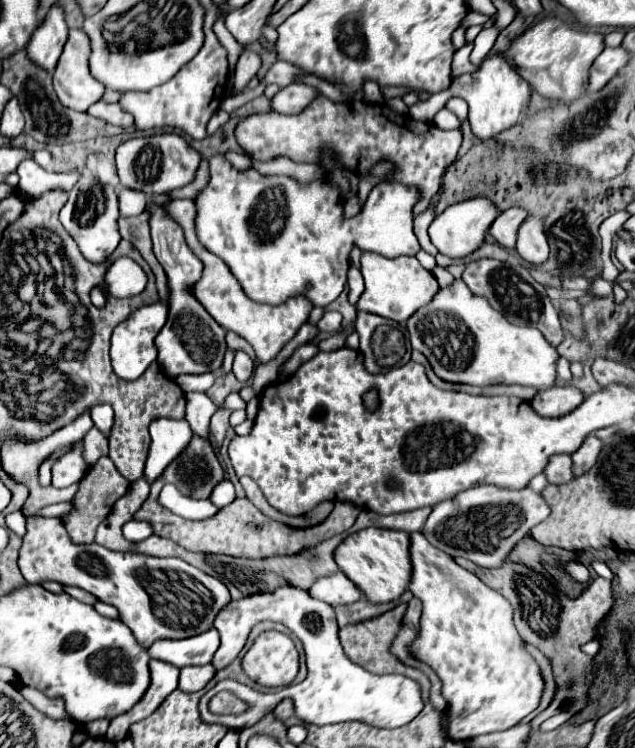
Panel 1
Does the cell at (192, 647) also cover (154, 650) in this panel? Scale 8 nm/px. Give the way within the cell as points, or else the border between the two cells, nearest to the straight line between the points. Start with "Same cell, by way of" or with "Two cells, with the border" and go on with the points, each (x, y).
Same cell, by way of (173, 648)

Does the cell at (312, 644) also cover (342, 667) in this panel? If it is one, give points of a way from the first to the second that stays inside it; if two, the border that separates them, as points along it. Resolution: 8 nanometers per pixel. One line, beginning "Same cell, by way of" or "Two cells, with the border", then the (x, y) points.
Same cell, by way of (334, 661)

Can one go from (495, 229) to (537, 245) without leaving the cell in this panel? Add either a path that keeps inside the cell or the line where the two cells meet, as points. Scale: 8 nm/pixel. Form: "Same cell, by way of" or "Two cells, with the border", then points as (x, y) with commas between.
Two cells, with the border (514, 252), (514, 249), (517, 244), (518, 230), (520, 229), (522, 222), (525, 222), (526, 218), (528, 218), (529, 215)

